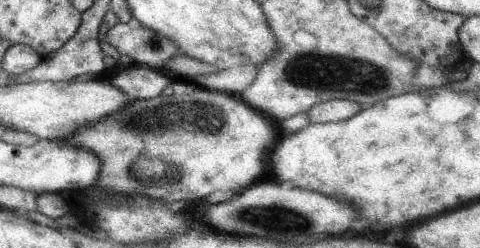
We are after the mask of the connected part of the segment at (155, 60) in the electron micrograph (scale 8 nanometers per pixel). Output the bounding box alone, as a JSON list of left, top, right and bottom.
[99,18,180,71]

